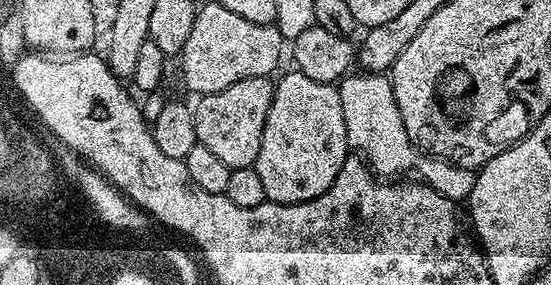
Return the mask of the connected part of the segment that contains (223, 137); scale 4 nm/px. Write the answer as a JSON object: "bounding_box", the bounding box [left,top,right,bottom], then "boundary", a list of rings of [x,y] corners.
{"bounding_box":[193,76,274,170],"boundary":[[[269,76],[253,77],[240,79],[224,91],[199,96],[198,105],[193,106],[198,144],[208,147],[231,170],[253,167],[256,155],[260,155],[260,135],[264,135],[264,119],[268,119],[268,107],[272,107],[274,87]]]}

